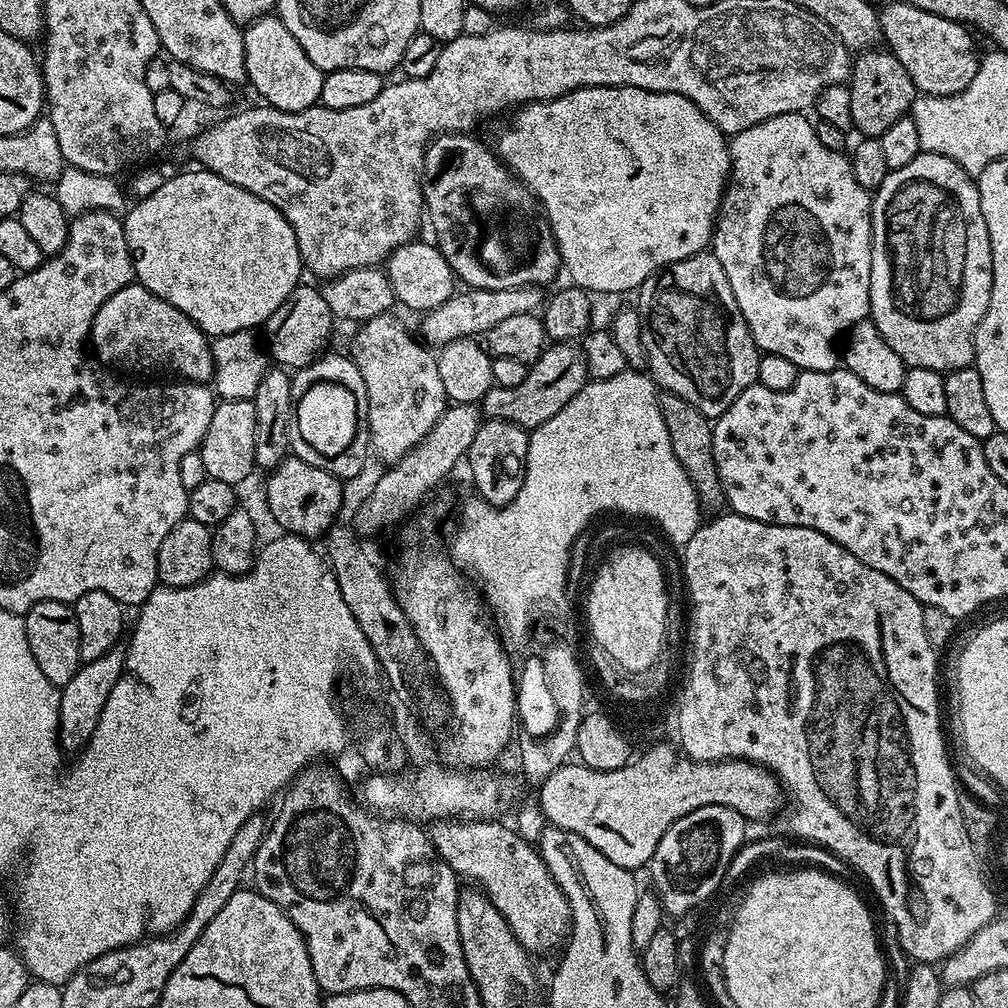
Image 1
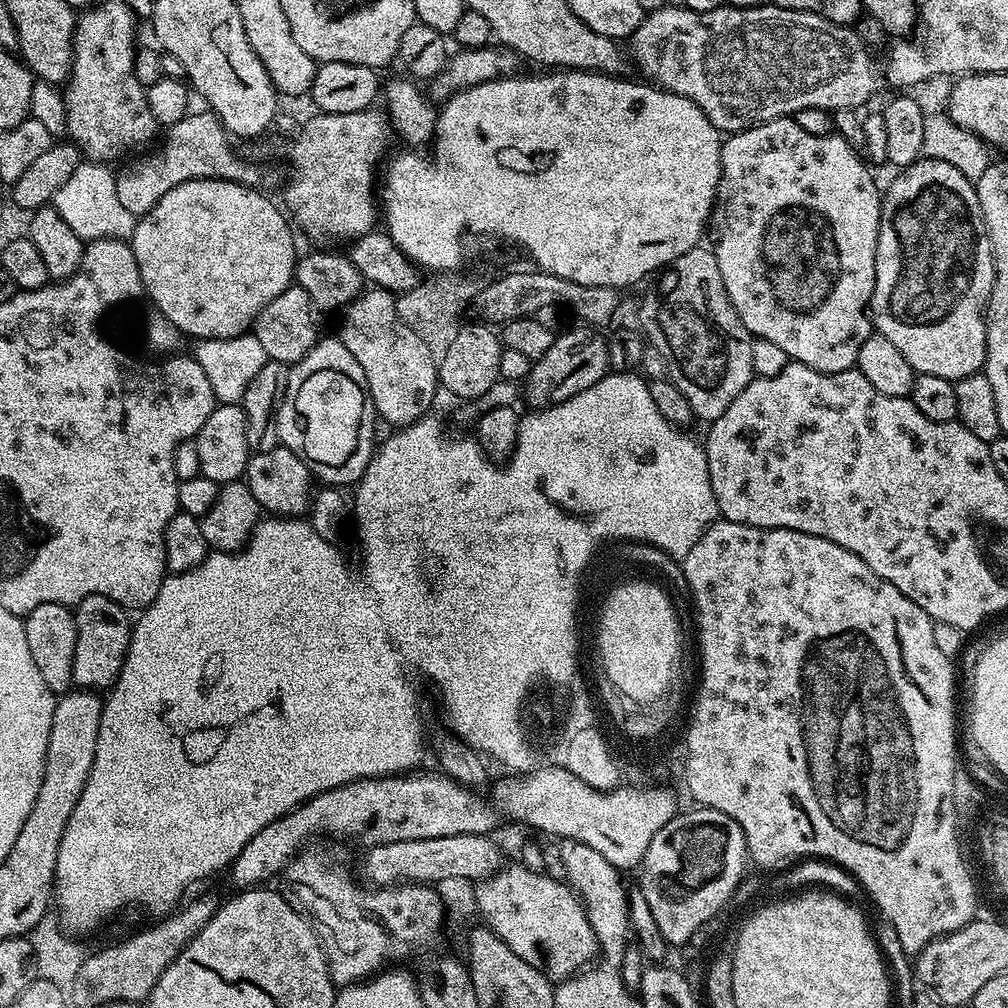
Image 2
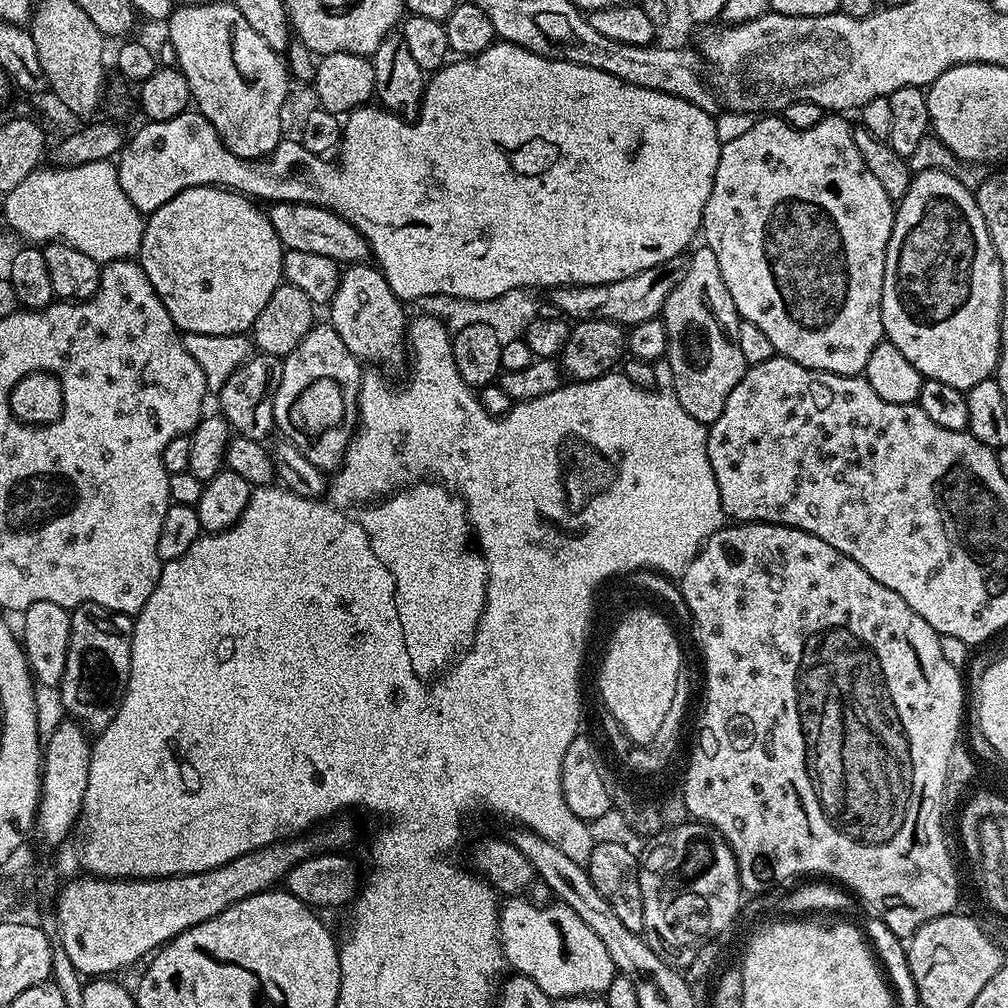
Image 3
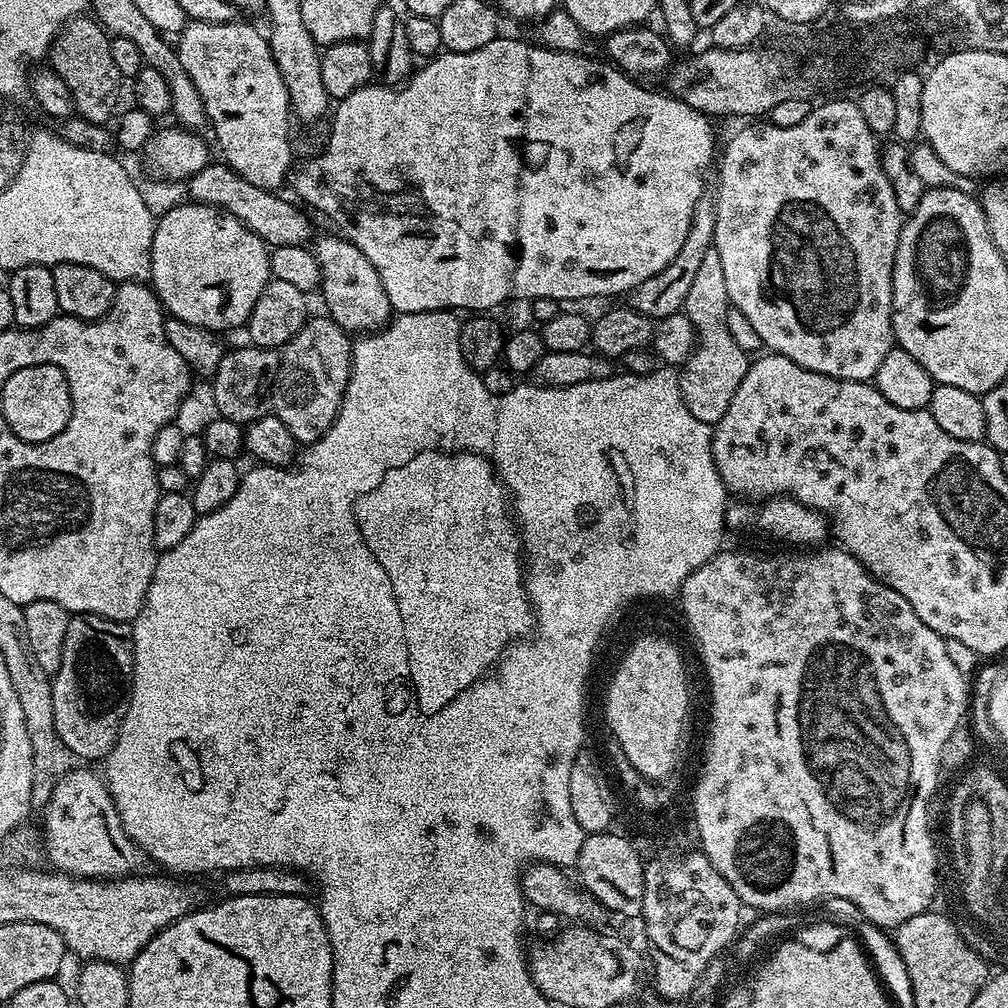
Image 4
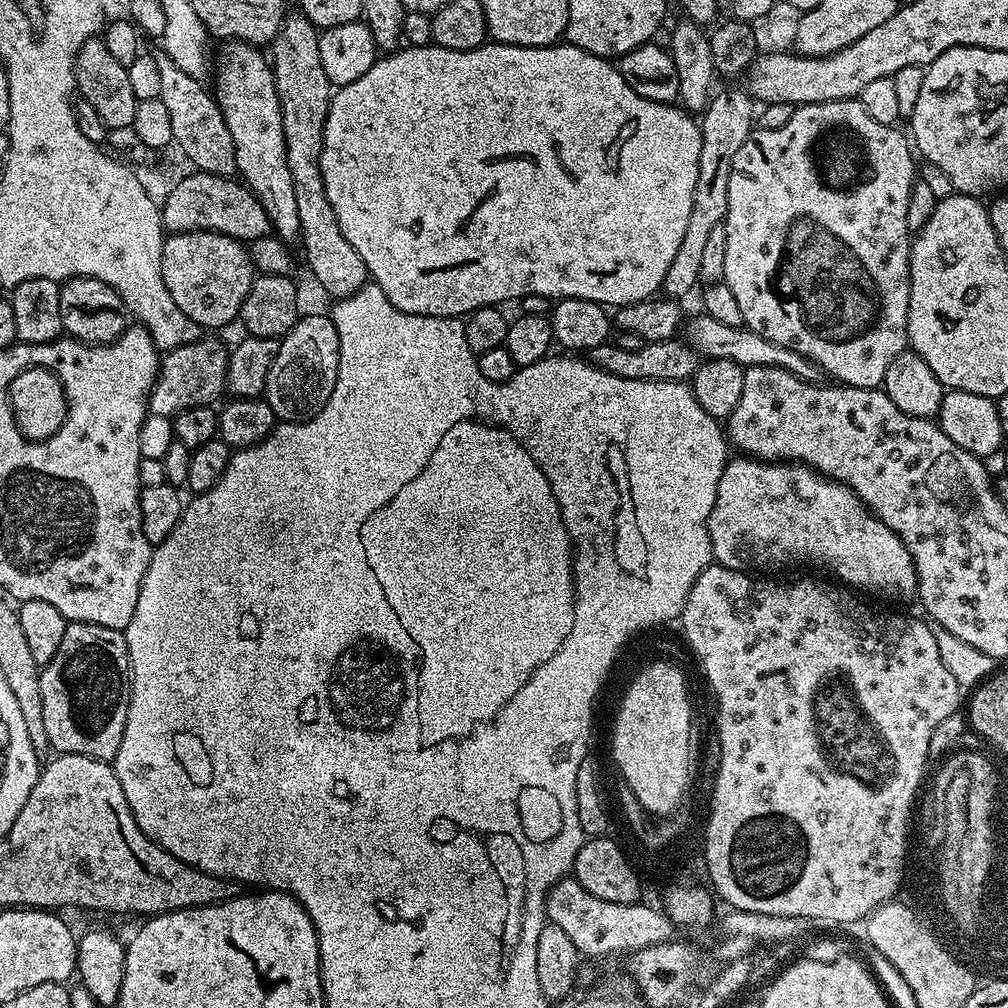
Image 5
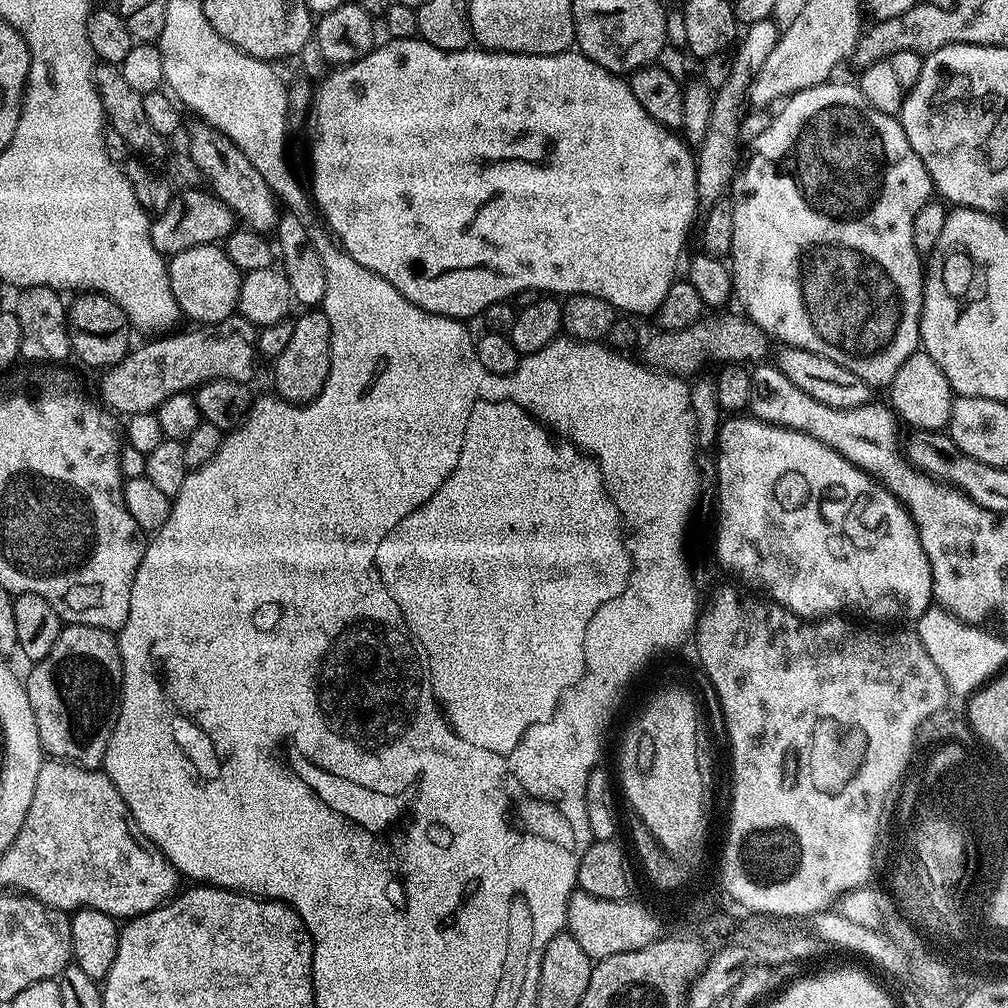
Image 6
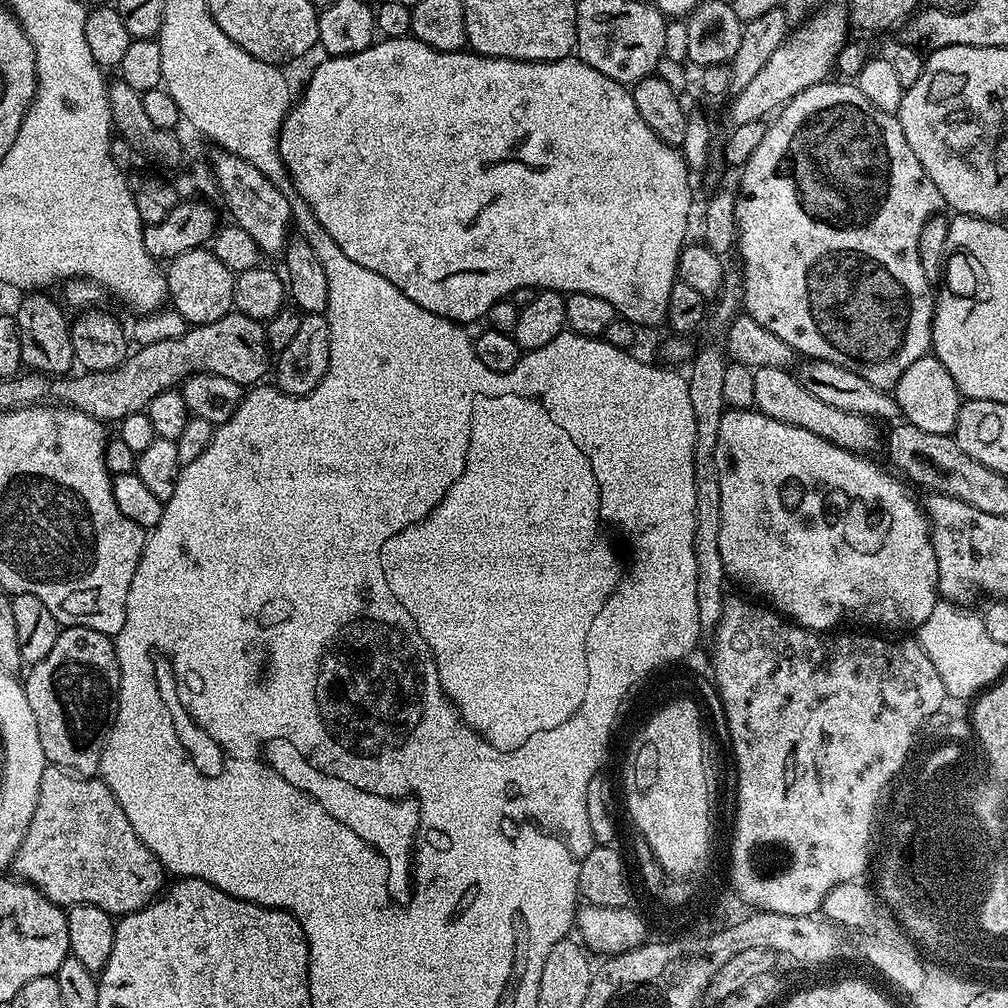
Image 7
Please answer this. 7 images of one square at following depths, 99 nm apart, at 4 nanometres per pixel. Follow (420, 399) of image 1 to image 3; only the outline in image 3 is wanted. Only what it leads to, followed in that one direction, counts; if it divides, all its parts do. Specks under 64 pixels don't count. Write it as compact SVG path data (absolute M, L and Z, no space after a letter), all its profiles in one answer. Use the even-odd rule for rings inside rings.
M368 262L350 264L341 271L338 290L330 305L330 323L338 338L346 342L346 350L350 350L350 354L354 354L357 360L369 360L372 363L369 365L381 369L396 368L406 360L404 308L405 305L396 297L394 290L390 290L379 267Z

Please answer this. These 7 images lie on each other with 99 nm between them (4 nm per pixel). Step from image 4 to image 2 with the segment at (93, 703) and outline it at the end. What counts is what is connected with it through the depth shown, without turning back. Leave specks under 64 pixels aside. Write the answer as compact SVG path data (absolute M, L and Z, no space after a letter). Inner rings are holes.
M102 594L82 598L75 605L78 642L74 650L74 674L72 683L80 690L108 690L115 685L124 665L124 656L132 640L133 625L128 624L129 613L120 604L115 604Z

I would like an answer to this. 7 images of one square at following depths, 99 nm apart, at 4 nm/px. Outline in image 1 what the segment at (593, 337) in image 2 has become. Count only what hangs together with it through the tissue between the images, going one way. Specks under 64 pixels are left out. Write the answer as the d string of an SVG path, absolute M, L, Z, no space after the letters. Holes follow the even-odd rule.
M556 342L544 349L544 353L529 367L526 378L518 386L501 388L493 386L484 395L482 412L487 419L514 422L526 429L542 426L542 422L550 422L562 406L570 402L581 392L590 377L588 375L588 357L583 347L572 342Z

